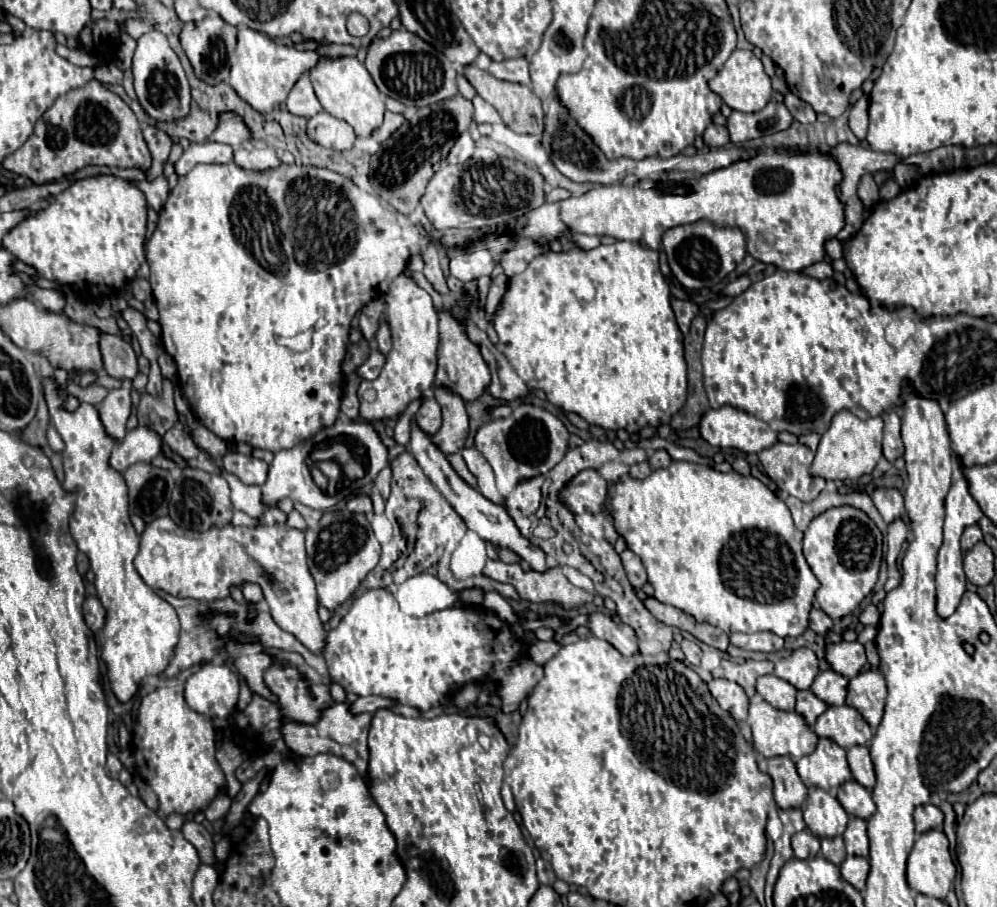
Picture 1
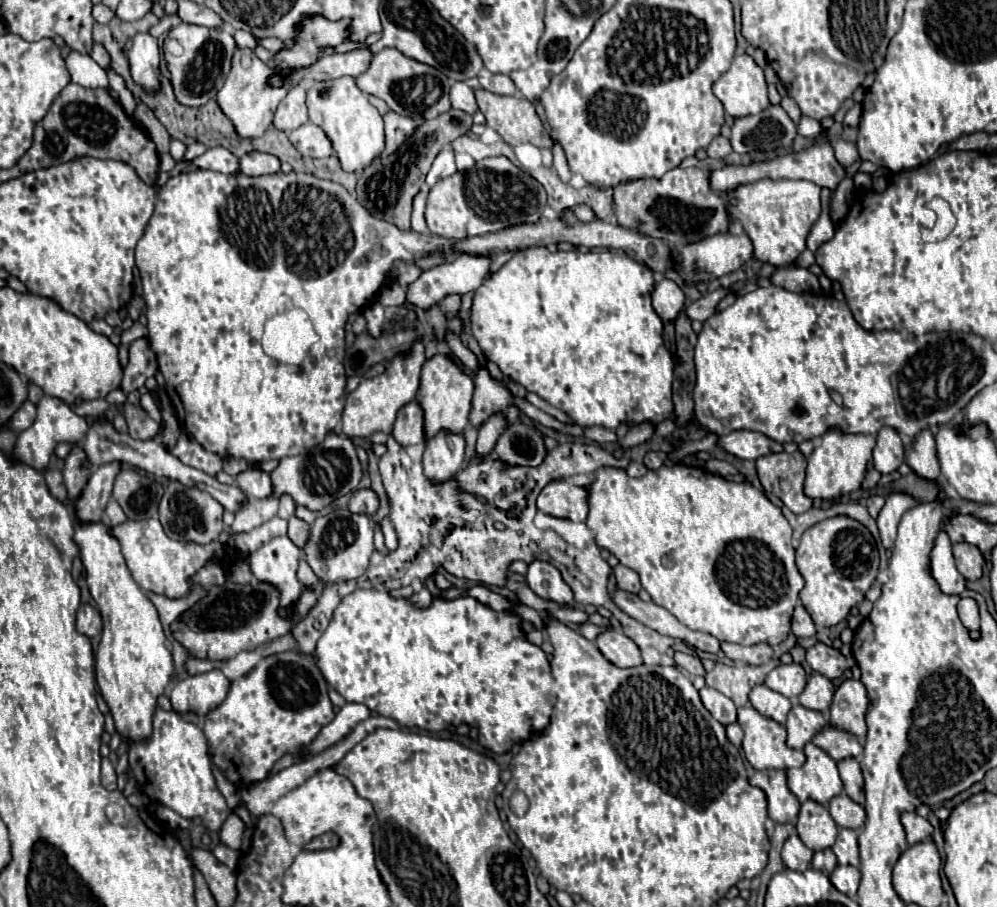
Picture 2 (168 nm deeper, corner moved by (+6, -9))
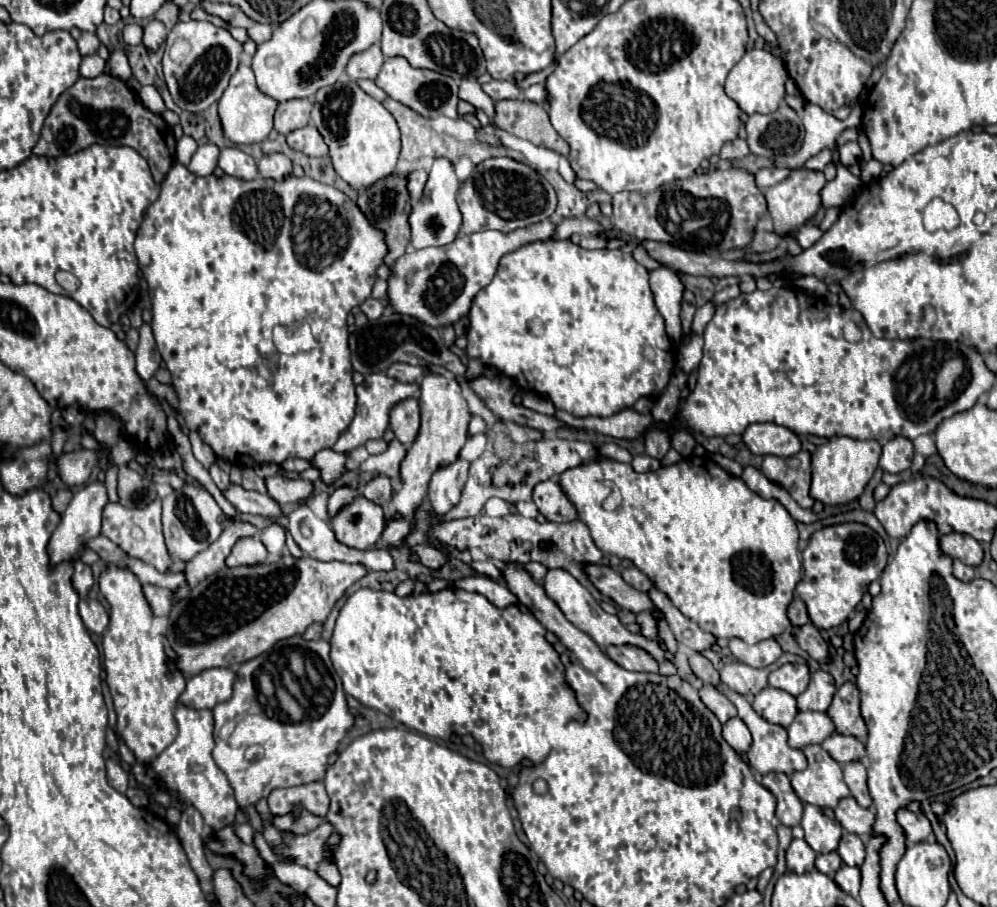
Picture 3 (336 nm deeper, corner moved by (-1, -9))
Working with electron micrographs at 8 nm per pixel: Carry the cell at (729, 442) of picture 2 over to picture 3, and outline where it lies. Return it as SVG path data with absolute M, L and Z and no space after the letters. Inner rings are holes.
M752 424L744 432L744 442L754 454L774 454L774 456L794 456L802 450L800 438L790 428L784 428L780 424Z

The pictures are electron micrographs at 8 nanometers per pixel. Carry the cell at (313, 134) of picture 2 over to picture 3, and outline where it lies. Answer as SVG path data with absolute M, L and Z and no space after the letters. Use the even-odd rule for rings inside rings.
M308 124L304 128L290 132L286 136L286 142L292 150L298 150L298 152L312 156L312 158L314 156L328 156L328 148L326 148L326 144L314 124Z

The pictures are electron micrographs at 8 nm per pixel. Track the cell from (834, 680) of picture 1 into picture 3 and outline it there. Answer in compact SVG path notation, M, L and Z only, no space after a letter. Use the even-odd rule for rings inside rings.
M816 670L810 676L808 688L796 698L798 710L822 710L824 712L828 704L832 702L834 692L836 692L834 678L824 670Z

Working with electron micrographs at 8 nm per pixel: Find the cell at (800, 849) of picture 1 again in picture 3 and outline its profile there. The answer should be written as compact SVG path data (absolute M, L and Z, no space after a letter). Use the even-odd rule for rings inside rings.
M794 838L788 852L786 852L788 870L792 870L796 874L812 872L814 870L814 860L816 860L816 852L806 844L806 840L796 840Z

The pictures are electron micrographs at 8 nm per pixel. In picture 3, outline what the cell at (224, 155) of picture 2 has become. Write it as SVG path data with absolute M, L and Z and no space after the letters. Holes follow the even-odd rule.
M224 148L218 158L218 166L234 178L240 180L254 180L258 178L256 162L250 154L244 154L240 148Z

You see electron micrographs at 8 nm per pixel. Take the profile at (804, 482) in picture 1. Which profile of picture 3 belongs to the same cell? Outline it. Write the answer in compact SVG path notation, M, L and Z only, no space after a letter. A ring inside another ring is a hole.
M802 450L794 456L798 462L796 468L790 466L788 458L764 456L762 472L768 480L780 484L802 508L812 508L814 500L810 498L810 452Z

